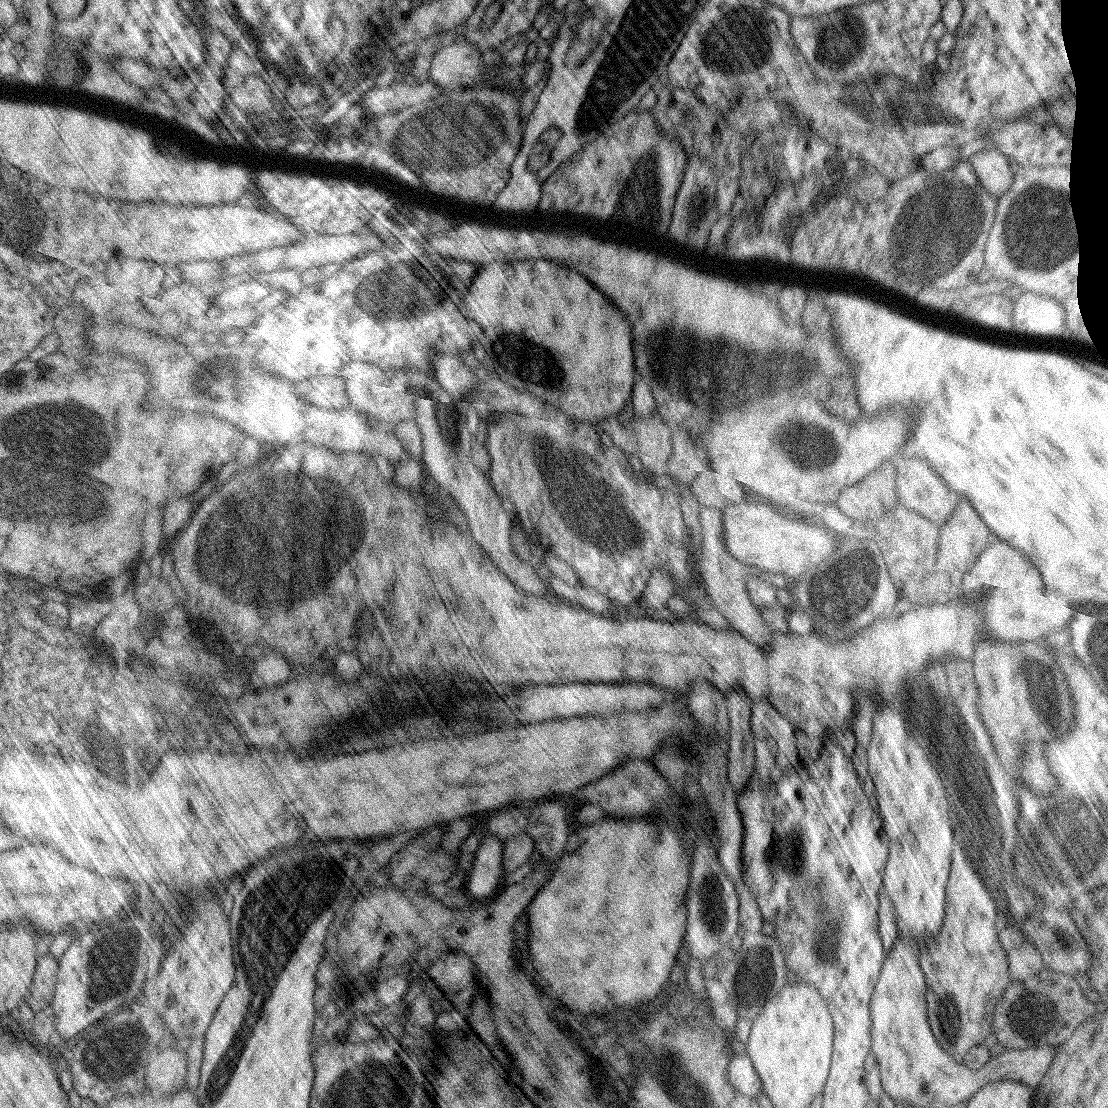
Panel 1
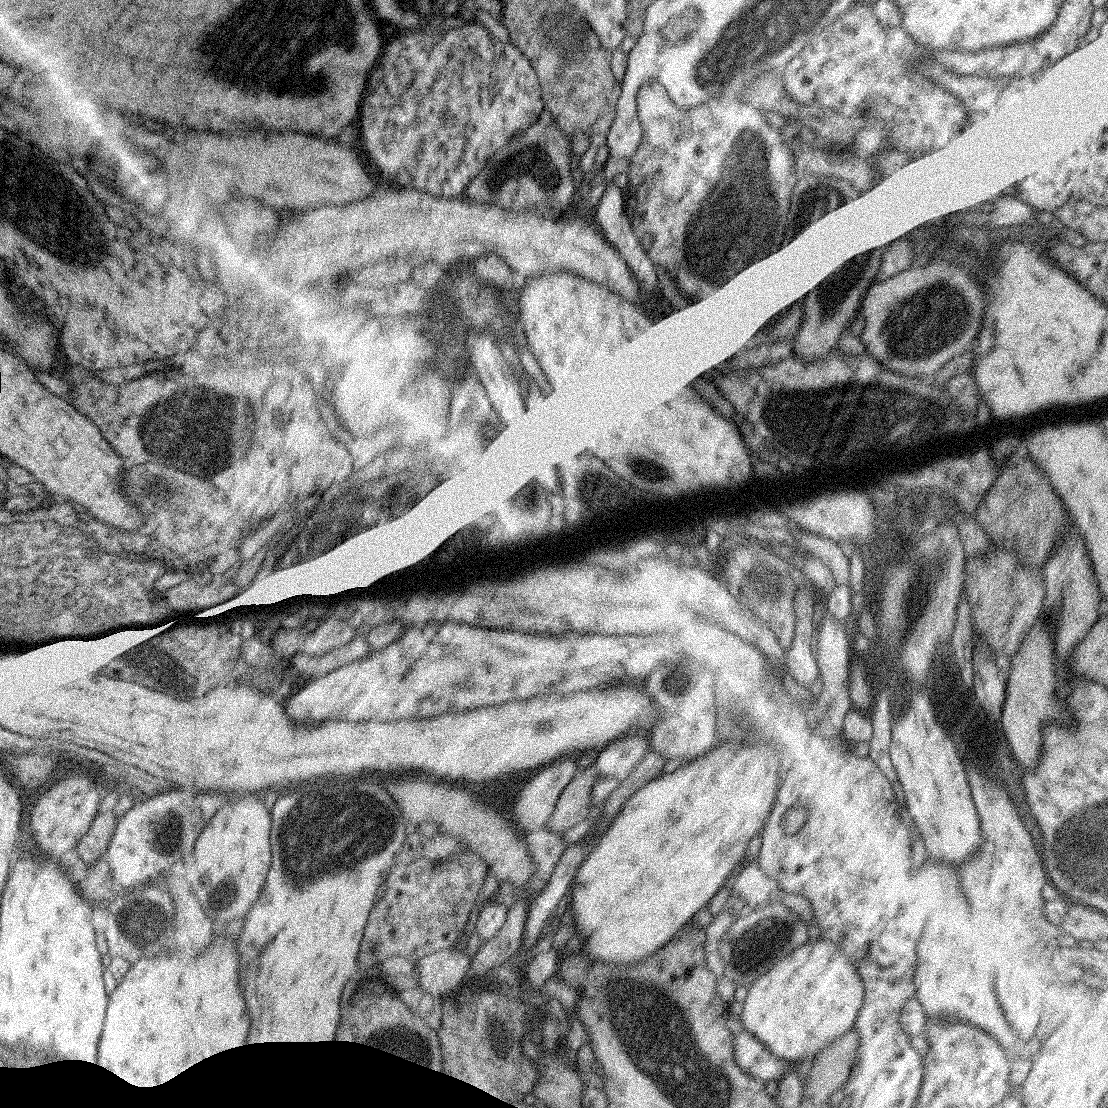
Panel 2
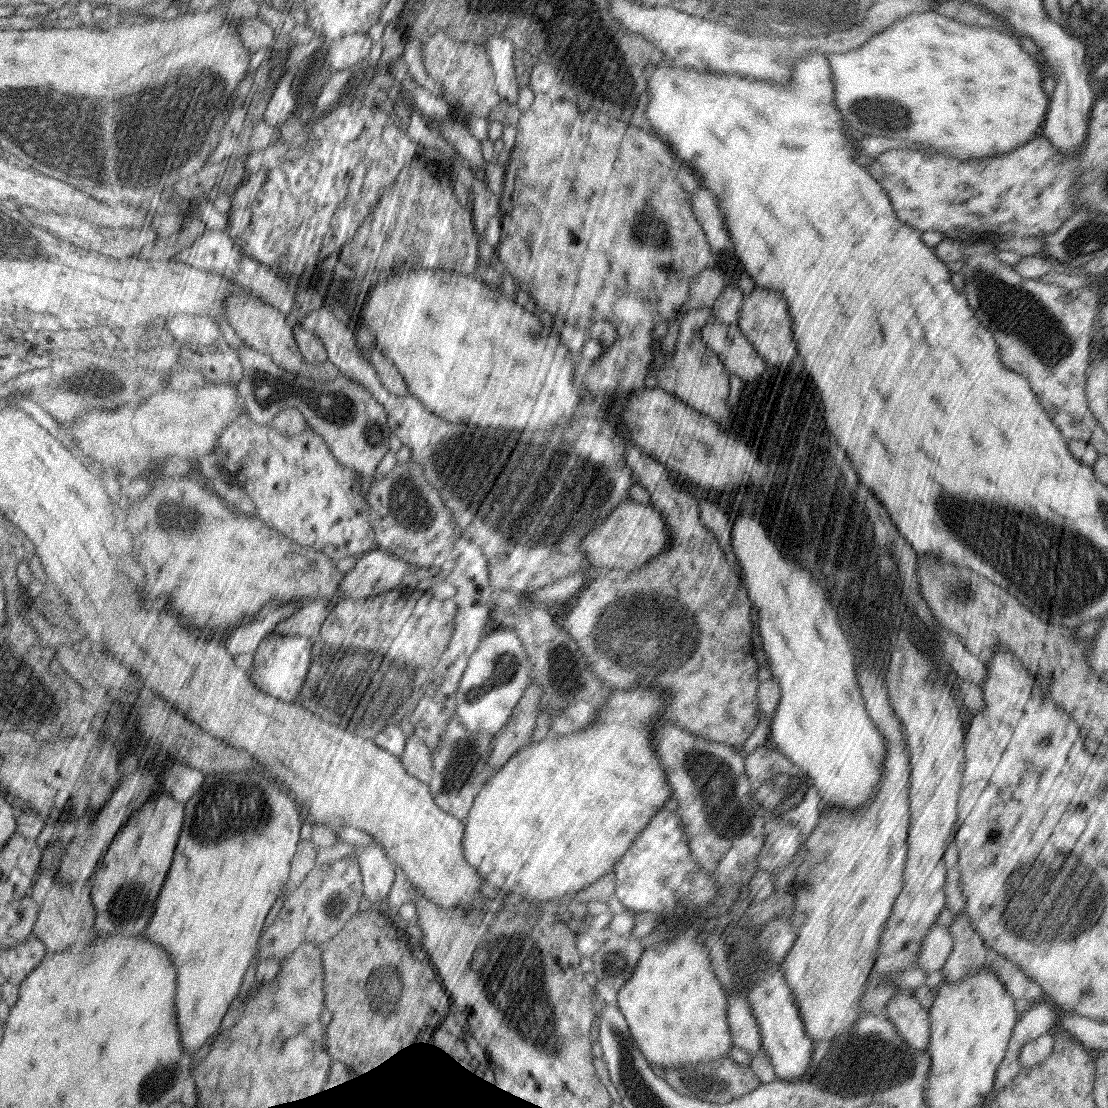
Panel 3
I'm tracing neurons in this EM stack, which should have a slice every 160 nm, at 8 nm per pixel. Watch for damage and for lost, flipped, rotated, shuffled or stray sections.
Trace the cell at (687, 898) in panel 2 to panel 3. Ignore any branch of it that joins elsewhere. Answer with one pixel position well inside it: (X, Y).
(558, 819)

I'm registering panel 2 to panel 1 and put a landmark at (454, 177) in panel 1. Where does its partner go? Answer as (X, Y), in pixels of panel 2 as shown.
(567, 91)

